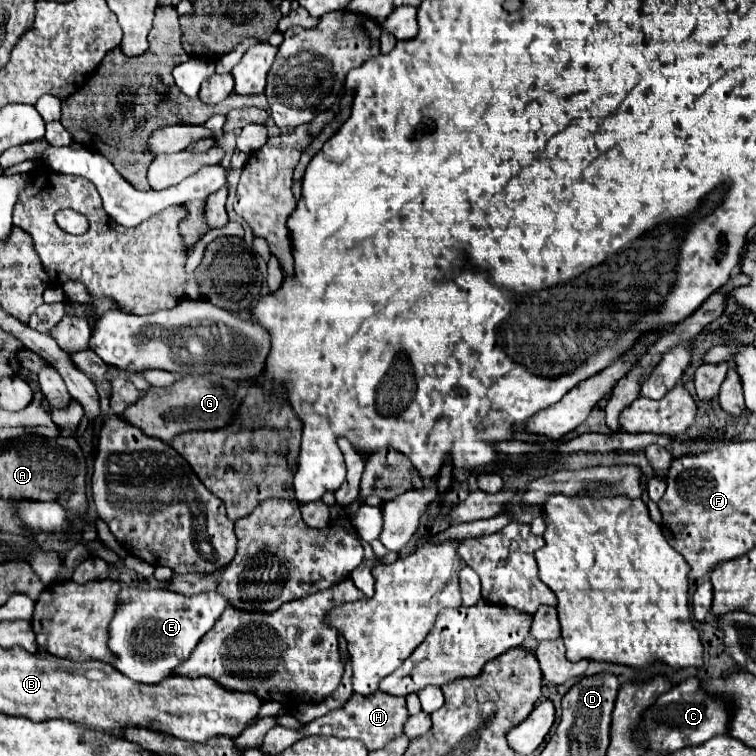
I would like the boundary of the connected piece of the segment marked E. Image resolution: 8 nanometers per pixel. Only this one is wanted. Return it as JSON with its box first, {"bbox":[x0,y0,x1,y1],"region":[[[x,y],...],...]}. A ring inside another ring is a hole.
{"bbox":[109,587,229,685],"region":[[[123,587],[117,595],[119,605],[115,609],[113,621],[109,623],[109,649],[115,655],[113,667],[127,675],[129,679],[135,679],[139,683],[147,683],[147,685],[157,685],[161,683],[165,677],[175,675],[175,669],[179,667],[179,663],[183,663],[193,649],[197,647],[197,643],[201,641],[201,637],[215,625],[215,621],[221,617],[221,613],[229,607],[227,599],[219,593],[201,593],[195,597],[185,597],[167,589],[139,589],[139,587]]]}

